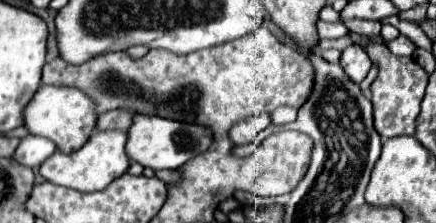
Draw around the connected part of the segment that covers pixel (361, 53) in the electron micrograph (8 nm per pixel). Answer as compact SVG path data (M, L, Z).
M351 45L341 53L341 65L351 81L361 83L371 69L371 59L361 45Z

